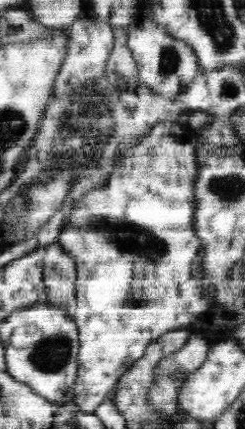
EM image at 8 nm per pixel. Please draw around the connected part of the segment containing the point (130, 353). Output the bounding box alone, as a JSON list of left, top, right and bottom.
[57,122,215,413]

